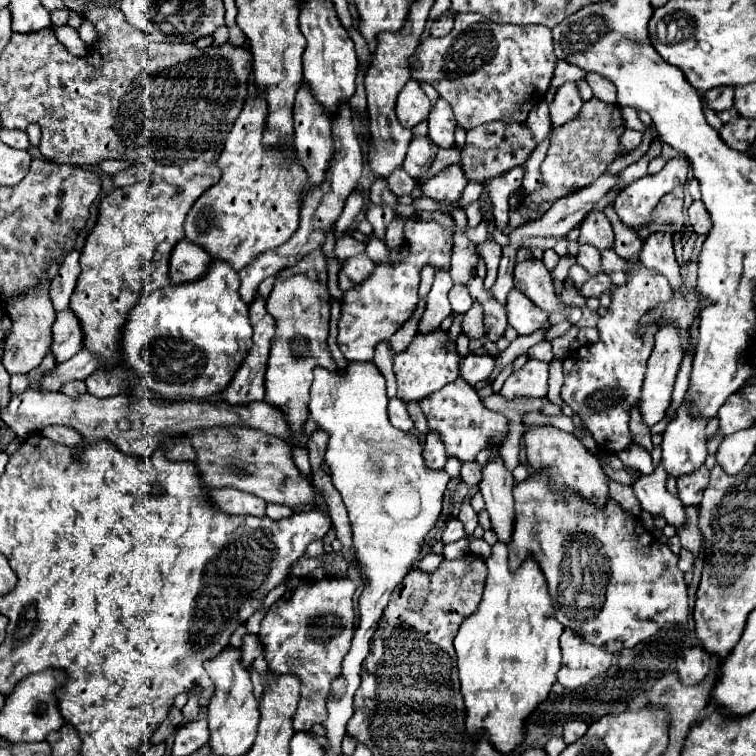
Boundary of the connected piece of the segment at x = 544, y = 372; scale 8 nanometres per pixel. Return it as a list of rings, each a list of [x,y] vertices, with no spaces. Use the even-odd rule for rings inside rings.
[[[529,359],[521,371],[511,373],[505,381],[501,395],[505,399],[515,397],[545,397],[549,387],[549,365],[539,359]]]

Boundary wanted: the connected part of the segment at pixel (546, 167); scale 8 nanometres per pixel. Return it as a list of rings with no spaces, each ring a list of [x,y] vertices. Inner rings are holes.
[[[597,97],[587,101],[579,117],[565,123],[559,129],[551,131],[551,143],[545,161],[541,163],[541,175],[543,175],[543,189],[537,193],[525,193],[523,205],[539,205],[543,201],[557,201],[561,197],[571,195],[573,191],[591,185],[599,175],[605,173],[607,165],[617,155],[617,143],[619,137],[625,131],[621,107],[617,103],[605,103]]]

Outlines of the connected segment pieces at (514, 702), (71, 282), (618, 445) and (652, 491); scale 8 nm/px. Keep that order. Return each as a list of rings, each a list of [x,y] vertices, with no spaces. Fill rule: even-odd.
[[[497,541],[485,563],[489,573],[483,599],[477,611],[463,621],[455,637],[457,669],[467,709],[469,733],[479,735],[481,731],[489,731],[495,749],[499,749],[501,753],[509,753],[523,741],[523,721],[543,699],[547,699],[555,683],[555,675],[561,667],[559,637],[563,633],[563,625],[559,625],[559,621],[551,617],[551,595],[543,571],[535,563],[535,559],[529,557],[515,573],[511,573],[507,567],[507,547]]]
[[[73,249],[65,261],[61,263],[59,267],[59,273],[57,277],[51,281],[51,301],[53,301],[53,307],[57,311],[63,311],[63,309],[69,309],[69,299],[75,291],[75,283],[77,283],[77,277],[81,273],[81,267],[79,267],[79,251]]]
[[[637,259],[633,261],[637,263],[637,269],[627,273],[625,287],[615,289],[609,315],[597,321],[599,341],[593,345],[583,345],[581,349],[569,353],[569,357],[563,361],[565,383],[561,397],[581,417],[599,449],[609,453],[619,453],[633,443],[633,435],[629,431],[629,411],[639,405],[647,357],[651,355],[651,345],[655,341],[653,337],[659,331],[657,323],[643,325],[641,319],[653,307],[673,299],[673,289],[663,275],[645,269]],[[641,327],[645,327],[645,331],[639,337]]]
[[[661,462],[651,475],[641,475],[631,487],[643,511],[651,515],[663,515],[667,523],[681,527],[685,523],[685,511],[679,497],[671,495],[665,487],[667,473],[663,473]]]

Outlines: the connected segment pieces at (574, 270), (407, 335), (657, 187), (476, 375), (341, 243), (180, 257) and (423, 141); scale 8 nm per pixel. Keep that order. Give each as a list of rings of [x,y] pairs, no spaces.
[[[575,263],[575,265],[569,269],[569,277],[573,279],[575,287],[581,287],[581,285],[583,285],[583,281],[587,281],[590,274],[587,271],[583,271],[583,267],[581,267],[581,265],[577,265],[577,263]]]
[[[419,298],[417,307],[410,319],[406,321],[391,337],[389,344],[395,352],[399,353],[405,350],[407,345],[411,343],[415,333],[418,330],[418,323],[425,310],[425,305],[425,301]]]
[[[673,157],[659,173],[645,175],[621,189],[615,197],[615,213],[619,215],[621,223],[637,231],[651,225],[651,213],[659,199],[673,187],[685,183],[689,169],[689,159]]]
[[[465,355],[463,363],[461,363],[461,377],[469,383],[469,385],[477,385],[479,381],[487,379],[493,371],[493,357],[491,355]]]
[[[345,235],[335,243],[335,255],[339,257],[339,261],[345,261],[347,257],[357,257],[357,253],[365,253],[365,243],[357,241],[351,235]]]
[[[181,239],[169,259],[169,275],[171,275],[171,283],[187,283],[193,279],[203,277],[203,273],[207,273],[211,255],[207,255],[207,251],[199,249],[199,245]]]
[[[413,137],[403,161],[403,169],[407,171],[409,177],[419,181],[429,173],[435,161],[435,153],[437,153],[437,145],[429,137]]]

